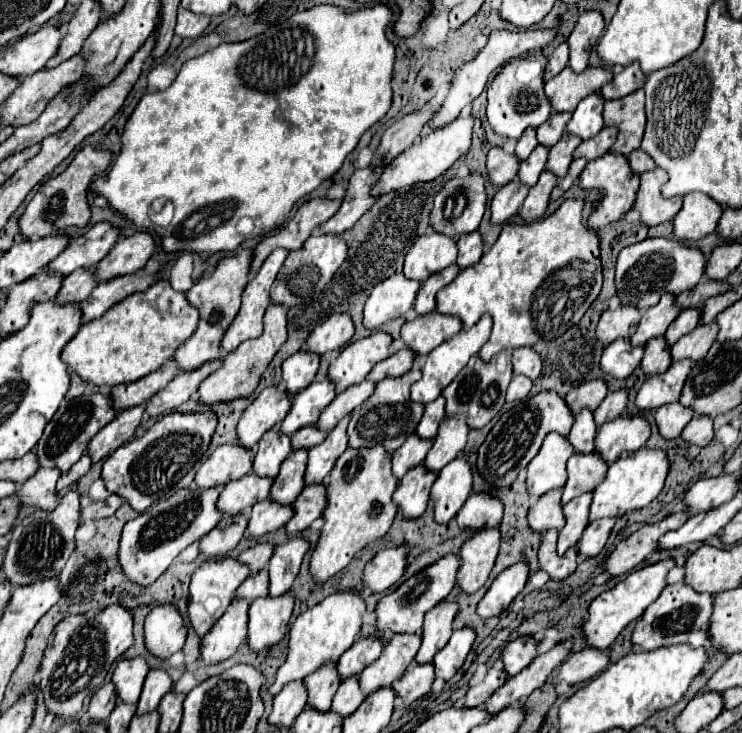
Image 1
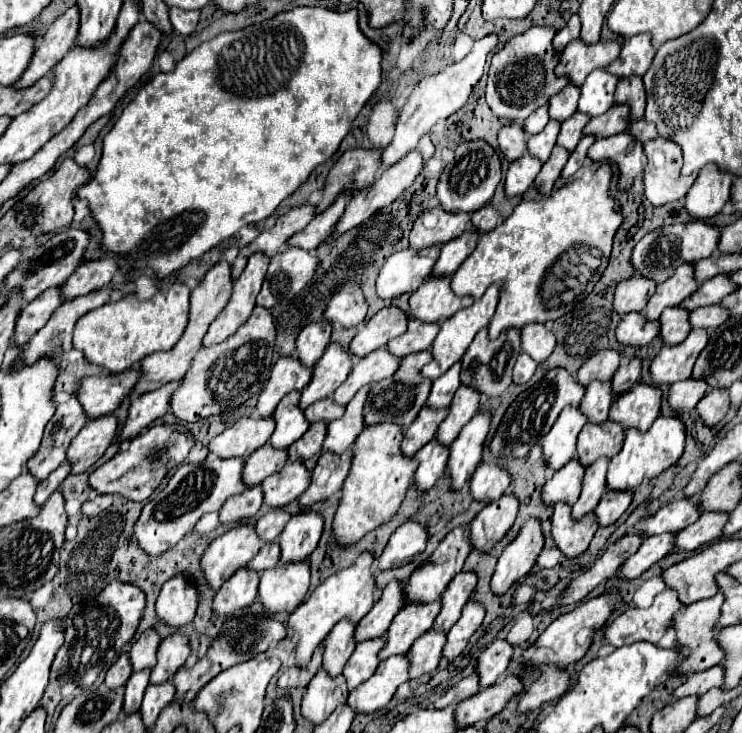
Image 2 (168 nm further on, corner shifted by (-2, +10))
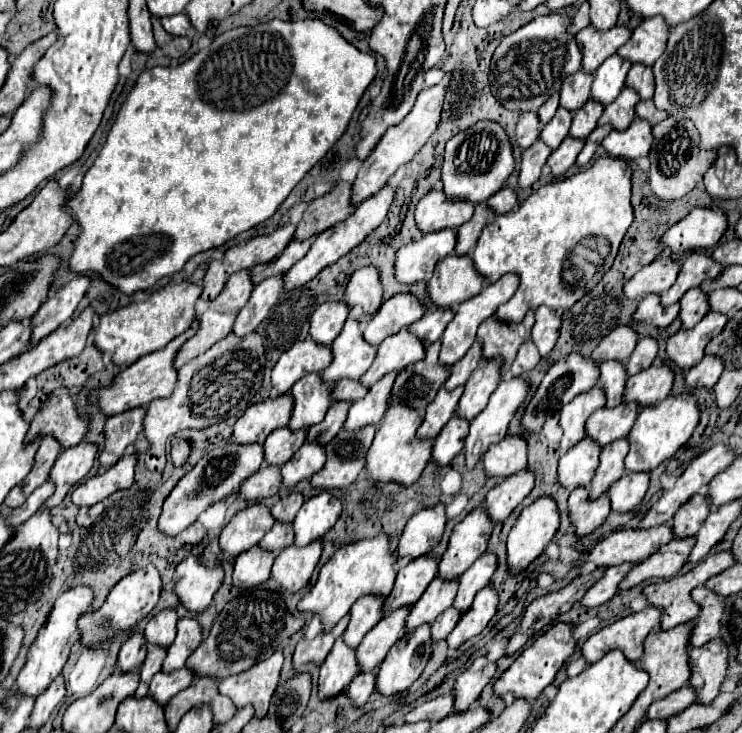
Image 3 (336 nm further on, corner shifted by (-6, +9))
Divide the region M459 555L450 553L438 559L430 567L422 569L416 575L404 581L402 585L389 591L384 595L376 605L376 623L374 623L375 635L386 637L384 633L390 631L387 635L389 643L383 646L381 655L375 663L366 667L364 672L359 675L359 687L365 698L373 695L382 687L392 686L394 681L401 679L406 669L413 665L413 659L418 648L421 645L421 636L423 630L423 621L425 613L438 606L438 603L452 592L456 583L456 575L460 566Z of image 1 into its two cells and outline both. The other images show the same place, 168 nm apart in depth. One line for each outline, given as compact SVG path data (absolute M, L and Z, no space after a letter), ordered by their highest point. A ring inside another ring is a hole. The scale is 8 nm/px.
M447 554L430 567L428 566L410 577L408 581L404 581L397 587L398 589L384 595L375 608L375 635L384 638L386 631L390 631L387 635L422 633L425 613L438 606L441 601L445 601L444 599L452 592L460 563L459 555Z
M420 633L393 634L388 640L378 660L359 675L359 687L365 698L401 679L406 669L413 665L414 656L421 645Z

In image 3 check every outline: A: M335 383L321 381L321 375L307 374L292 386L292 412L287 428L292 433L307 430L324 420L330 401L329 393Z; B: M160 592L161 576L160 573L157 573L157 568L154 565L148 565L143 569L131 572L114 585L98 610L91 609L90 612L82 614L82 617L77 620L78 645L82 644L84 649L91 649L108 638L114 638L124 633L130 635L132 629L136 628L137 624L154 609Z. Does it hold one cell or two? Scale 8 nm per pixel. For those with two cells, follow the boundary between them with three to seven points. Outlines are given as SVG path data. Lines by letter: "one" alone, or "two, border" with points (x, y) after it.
A: one
B: one

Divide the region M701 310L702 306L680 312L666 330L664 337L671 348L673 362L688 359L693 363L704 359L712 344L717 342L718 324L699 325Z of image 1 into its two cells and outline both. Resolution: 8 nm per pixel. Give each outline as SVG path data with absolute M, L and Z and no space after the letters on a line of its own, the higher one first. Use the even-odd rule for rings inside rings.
M702 306L684 310L672 321L668 330L666 330L666 334L664 334L668 348L672 348L681 337L684 337L699 325L701 310Z
M716 322L696 326L671 348L672 361L688 359L693 363L704 359L712 344L717 342L718 331L719 327Z

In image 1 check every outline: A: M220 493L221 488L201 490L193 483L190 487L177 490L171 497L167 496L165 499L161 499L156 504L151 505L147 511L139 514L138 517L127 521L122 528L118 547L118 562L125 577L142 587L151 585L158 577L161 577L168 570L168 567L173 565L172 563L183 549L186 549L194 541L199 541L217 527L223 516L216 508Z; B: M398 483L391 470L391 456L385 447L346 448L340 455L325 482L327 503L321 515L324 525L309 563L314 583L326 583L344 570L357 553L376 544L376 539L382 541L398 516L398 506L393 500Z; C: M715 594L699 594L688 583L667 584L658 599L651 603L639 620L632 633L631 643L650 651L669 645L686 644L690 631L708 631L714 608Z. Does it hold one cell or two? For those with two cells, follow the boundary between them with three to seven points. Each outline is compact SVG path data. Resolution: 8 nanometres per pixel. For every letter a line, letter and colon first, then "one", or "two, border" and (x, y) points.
A: one
B: one
C: one

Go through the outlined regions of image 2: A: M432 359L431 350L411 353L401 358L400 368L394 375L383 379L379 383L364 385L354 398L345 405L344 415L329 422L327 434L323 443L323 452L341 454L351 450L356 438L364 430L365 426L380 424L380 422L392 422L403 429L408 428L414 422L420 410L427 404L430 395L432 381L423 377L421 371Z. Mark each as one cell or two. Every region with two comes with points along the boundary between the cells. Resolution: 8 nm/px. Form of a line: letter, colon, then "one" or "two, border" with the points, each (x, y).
A: two, border (371, 384), (363, 404), (365, 425)

